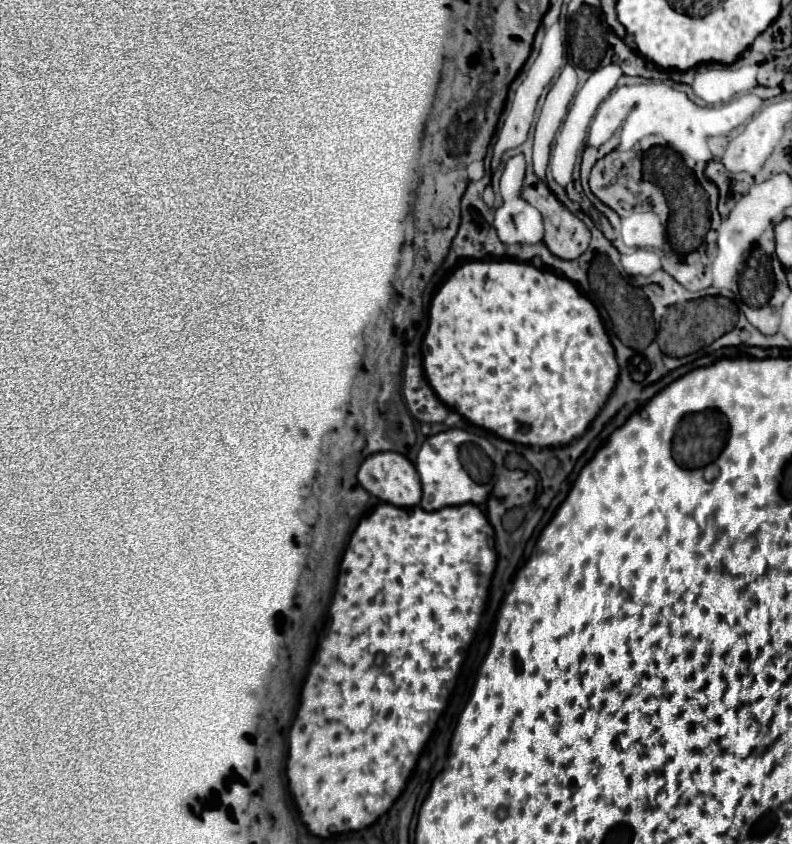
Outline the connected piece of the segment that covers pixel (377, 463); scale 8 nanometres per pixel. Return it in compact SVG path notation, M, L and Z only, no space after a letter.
M399 452L371 454L357 474L361 486L373 496L395 506L417 506L421 482L415 466Z

